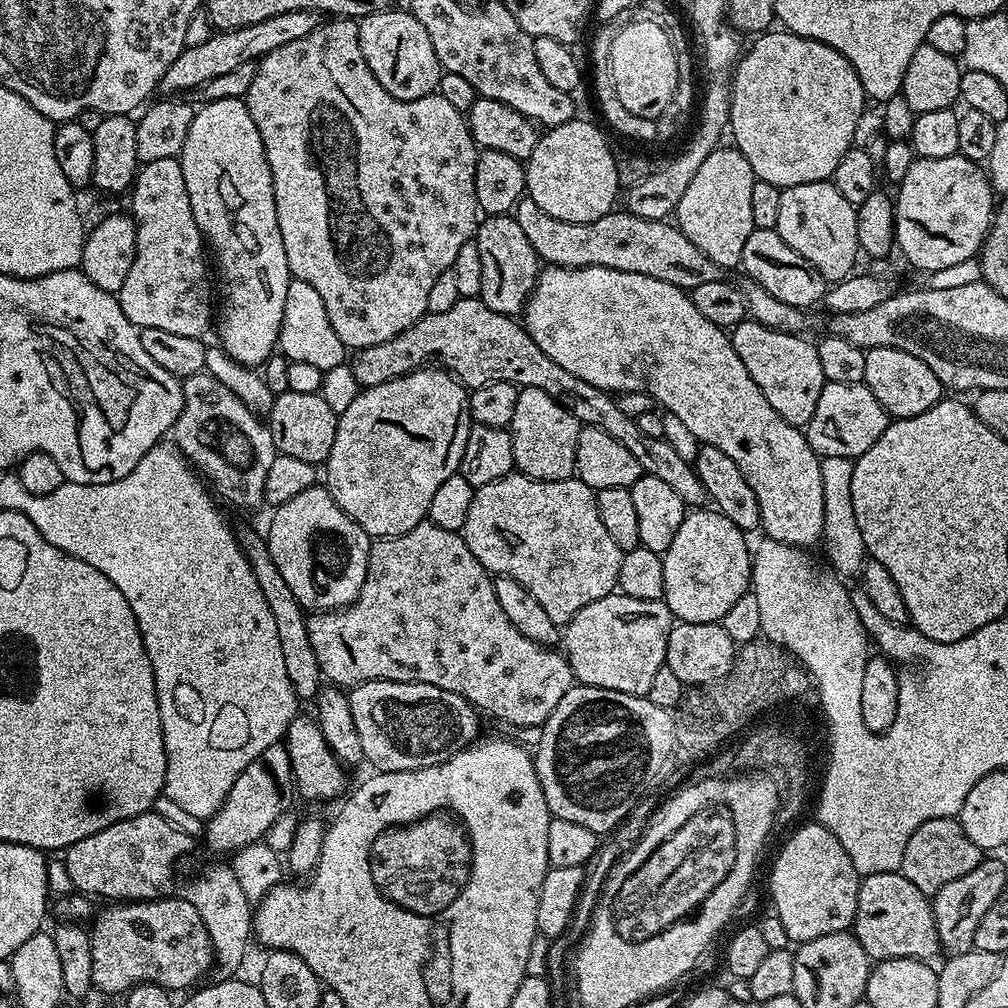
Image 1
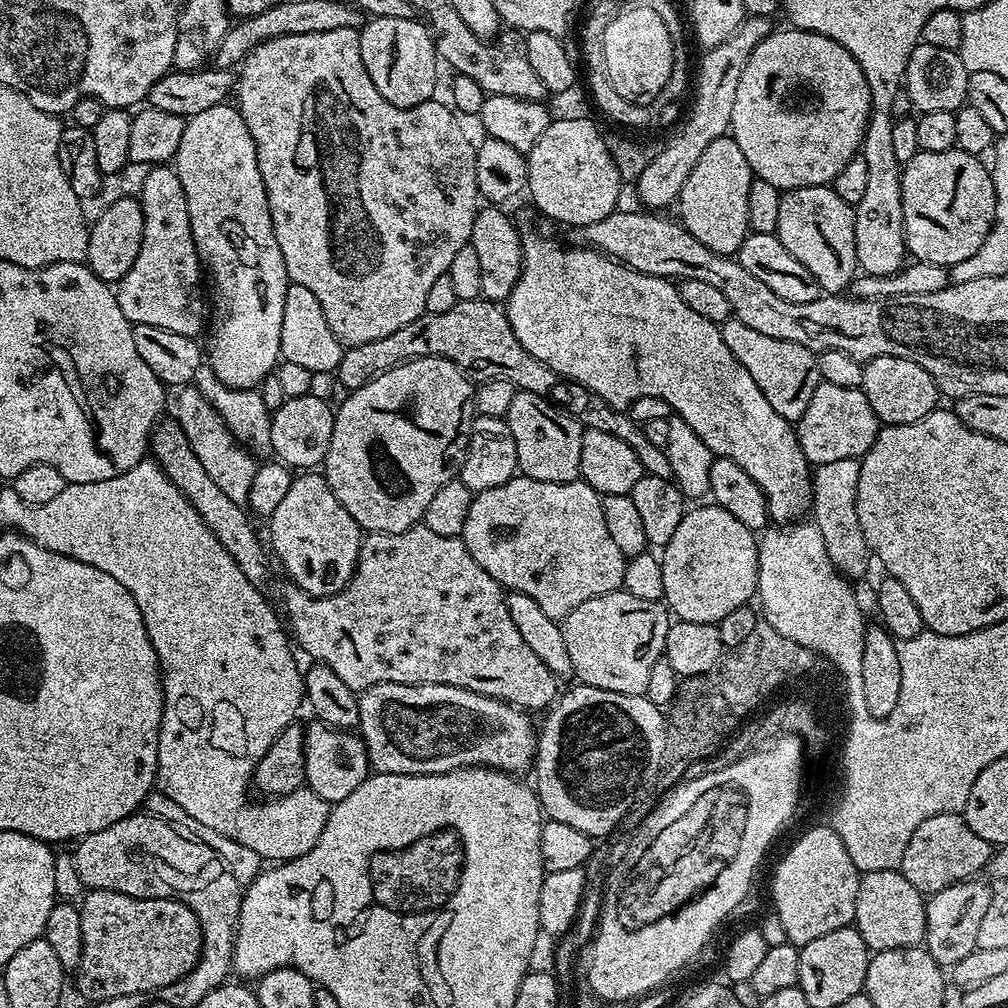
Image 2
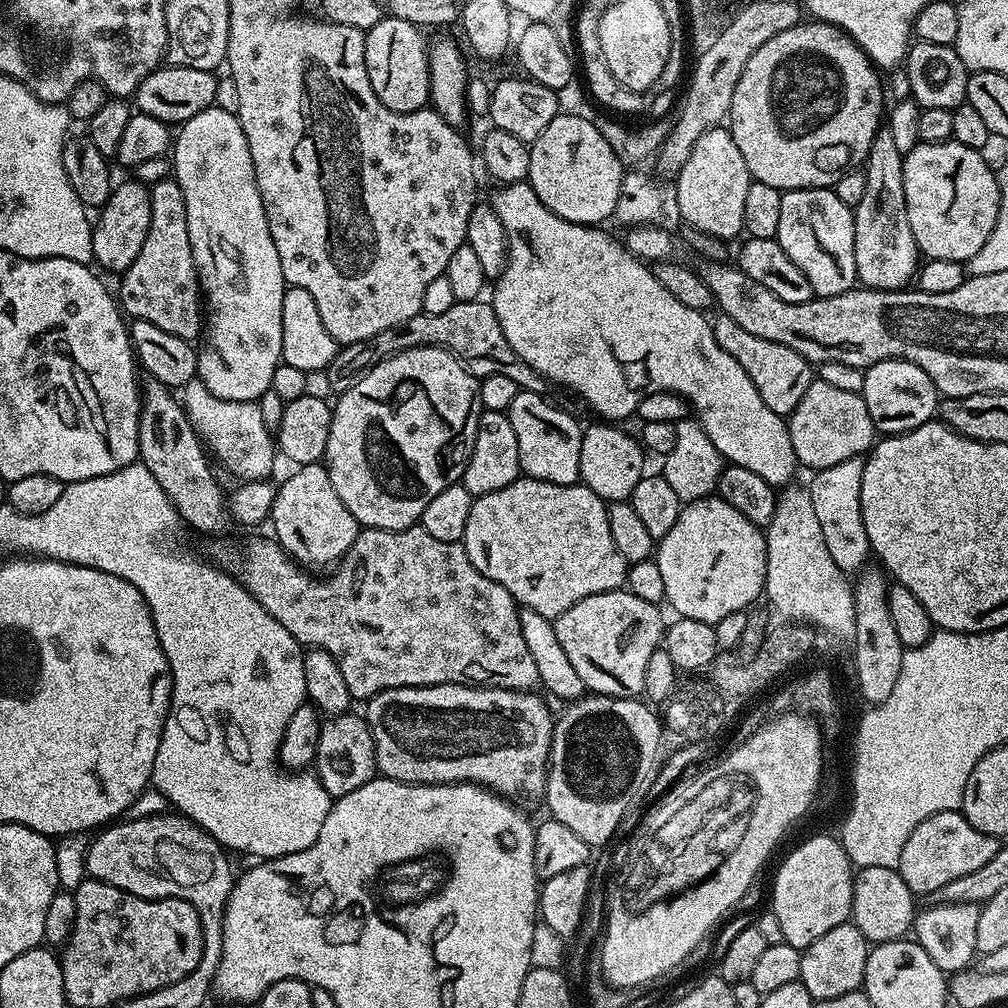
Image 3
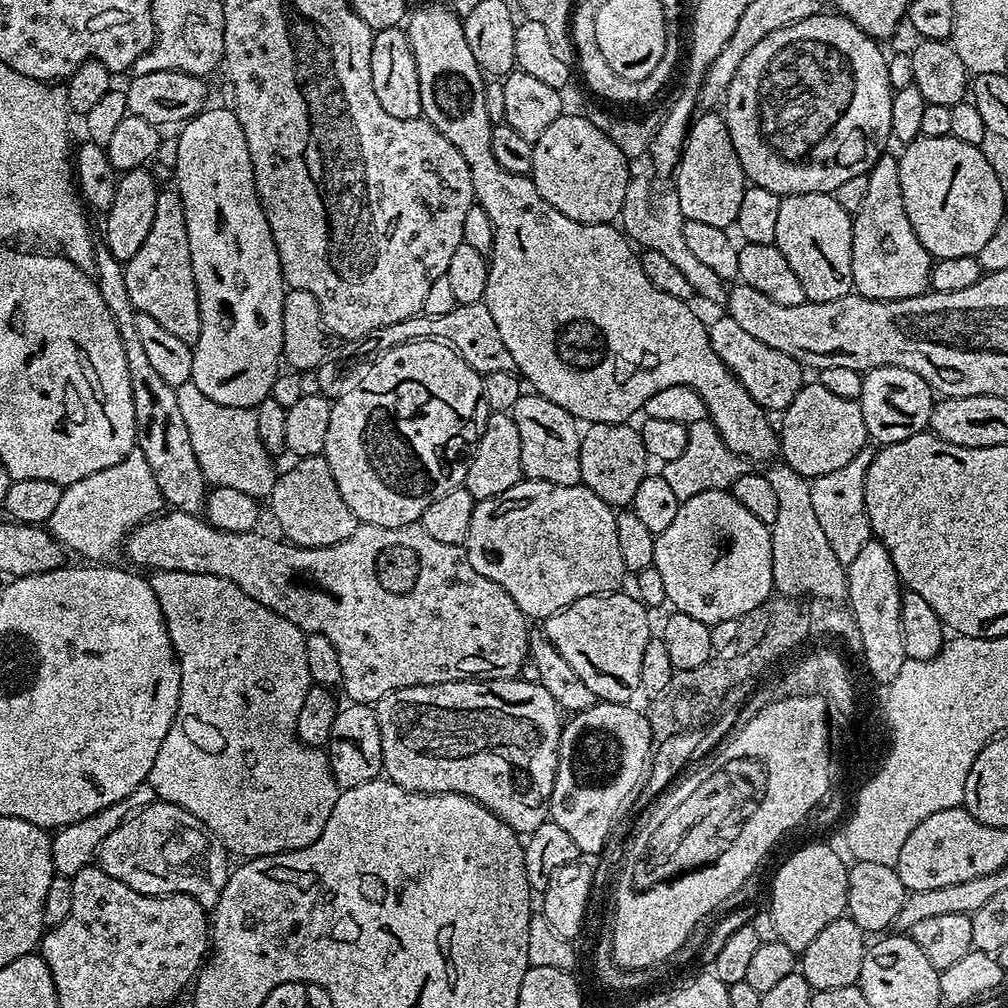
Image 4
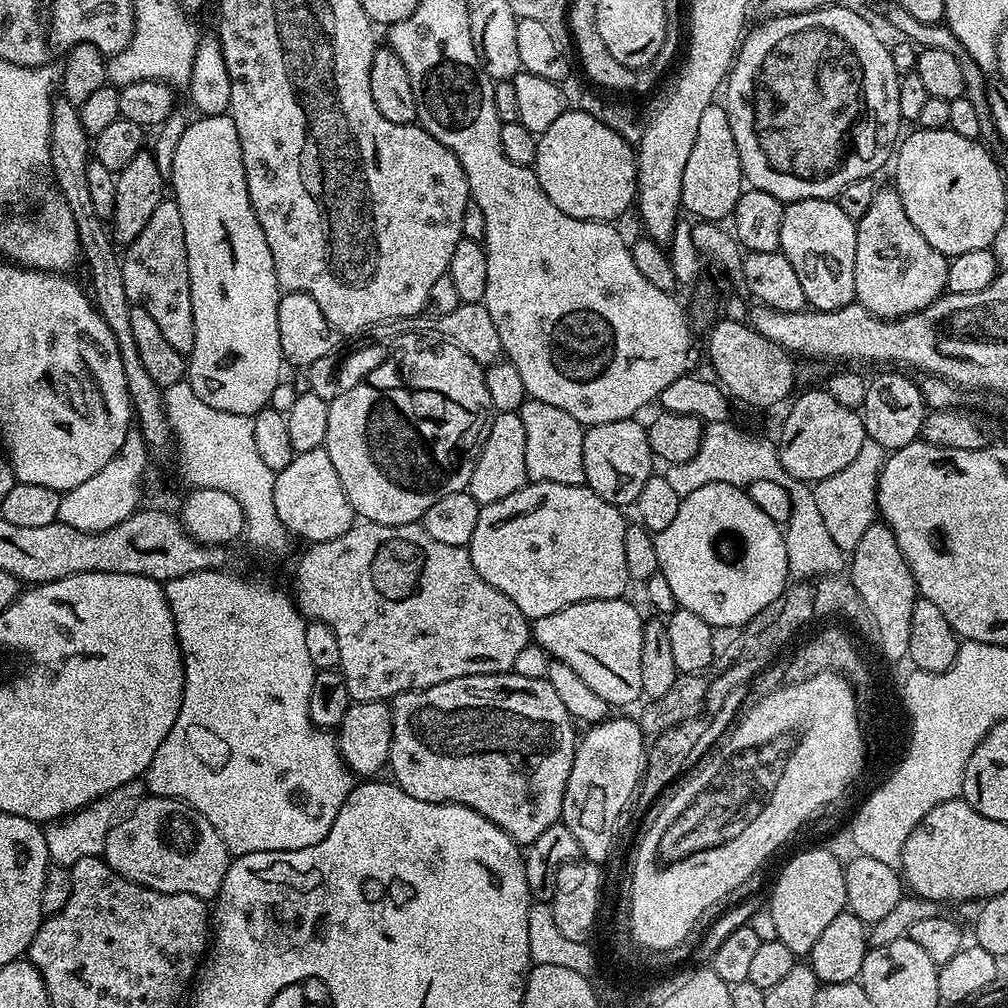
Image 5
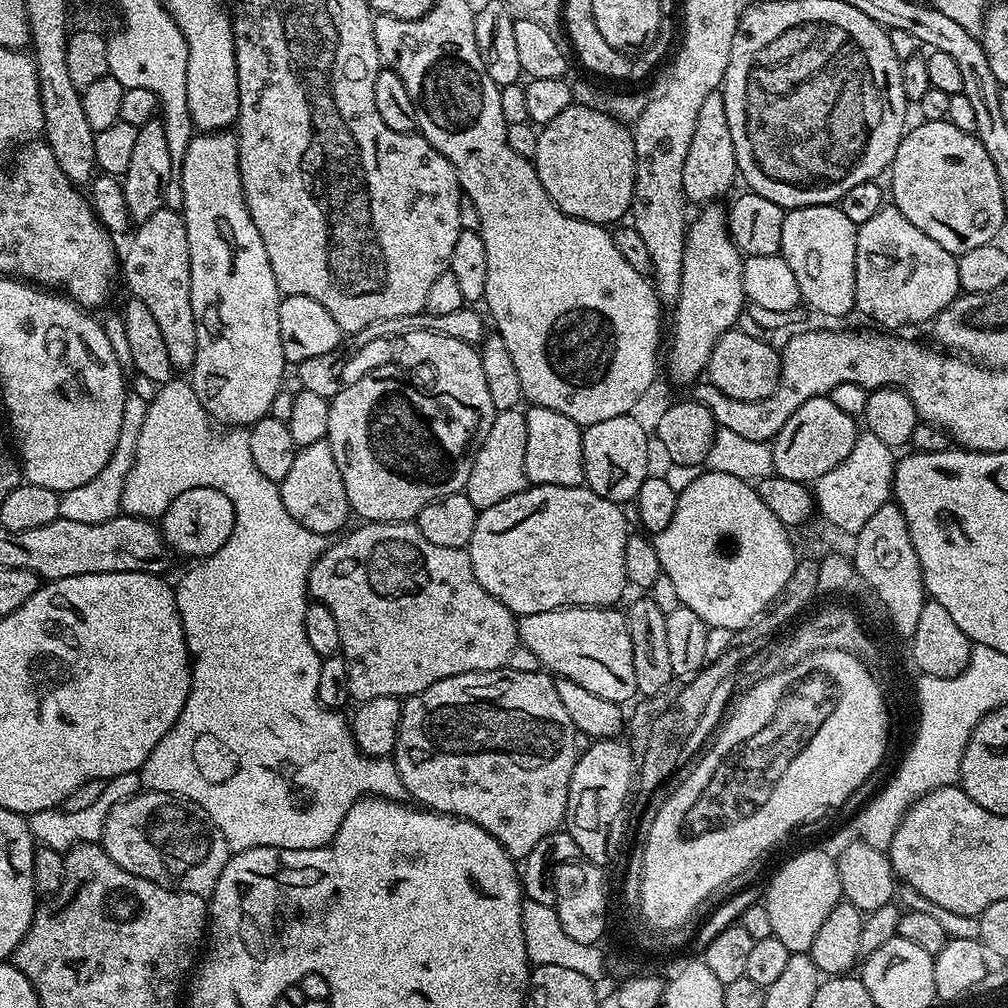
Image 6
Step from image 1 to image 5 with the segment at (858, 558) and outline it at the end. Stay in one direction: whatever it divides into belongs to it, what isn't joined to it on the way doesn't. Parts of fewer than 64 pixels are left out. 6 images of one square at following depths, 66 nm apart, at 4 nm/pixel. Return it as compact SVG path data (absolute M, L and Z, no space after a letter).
M865 438L862 450L858 450L850 466L838 470L838 474L830 474L830 478L815 481L812 493L814 502L818 502L822 522L826 522L830 538L834 538L836 545L845 554L853 552L858 542L862 542L862 534L866 534L866 530L870 530L870 526L877 523L876 487L885 459L885 448L878 446L878 442Z

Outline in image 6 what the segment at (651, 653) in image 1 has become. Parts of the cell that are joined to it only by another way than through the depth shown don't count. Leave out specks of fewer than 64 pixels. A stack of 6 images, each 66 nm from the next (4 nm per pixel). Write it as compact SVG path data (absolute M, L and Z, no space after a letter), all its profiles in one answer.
M619 607L555 608L519 617L518 627L519 643L540 659L541 669L618 705L637 695L634 646L630 642L628 617Z

